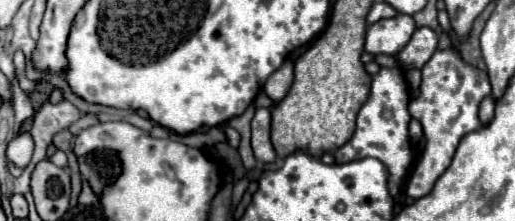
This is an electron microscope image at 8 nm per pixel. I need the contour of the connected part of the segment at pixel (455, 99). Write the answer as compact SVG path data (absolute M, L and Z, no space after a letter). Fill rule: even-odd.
M453 47L437 49L435 55L423 65L421 73L423 73L423 79L421 79L419 95L415 99L411 99L409 113L411 113L411 117L421 121L427 145L425 145L421 161L417 163L413 175L409 179L409 185L407 185L407 195L411 195L413 199L425 197L433 189L435 181L449 167L461 137L467 133L473 133L481 127L481 121L477 115L479 105L481 105L483 97L487 97L491 93L487 73L465 63L461 53Z

